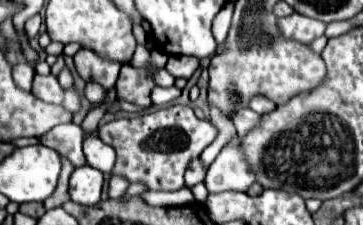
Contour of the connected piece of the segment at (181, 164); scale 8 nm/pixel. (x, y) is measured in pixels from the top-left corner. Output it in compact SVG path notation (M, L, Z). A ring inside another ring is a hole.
M169 106L135 118L119 118L99 126L99 138L117 152L117 168L113 174L125 176L129 182L145 182L149 190L179 190L189 162L217 138L219 130L209 120L199 120L189 106Z

